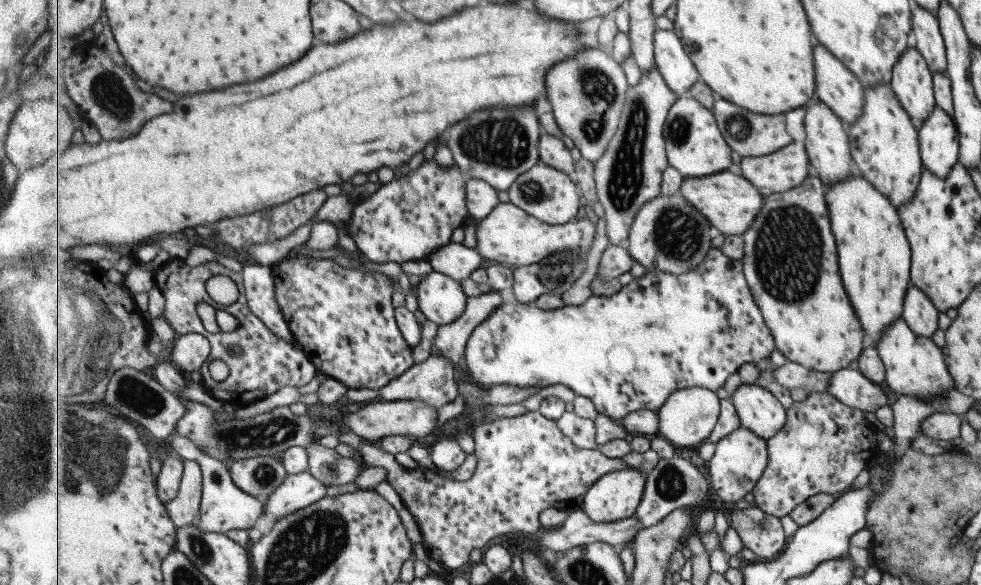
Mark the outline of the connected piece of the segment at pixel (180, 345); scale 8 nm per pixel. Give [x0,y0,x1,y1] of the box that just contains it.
[171,333,212,373]

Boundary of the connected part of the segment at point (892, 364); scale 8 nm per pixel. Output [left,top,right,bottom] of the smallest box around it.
[874,316,955,399]

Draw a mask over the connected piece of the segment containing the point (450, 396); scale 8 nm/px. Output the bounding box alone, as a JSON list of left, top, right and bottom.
[380,353,459,409]

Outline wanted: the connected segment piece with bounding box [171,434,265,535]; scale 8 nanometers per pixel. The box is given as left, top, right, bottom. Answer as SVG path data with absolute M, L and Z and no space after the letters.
M174 434L171 446L185 461L197 461L201 465L204 489L202 492L201 513L196 523L203 532L223 533L227 535L231 529L248 530L257 524L257 518L261 518L265 503L261 502L261 499L247 494L237 486L230 471L229 466L231 463L209 456L194 442L177 434Z

